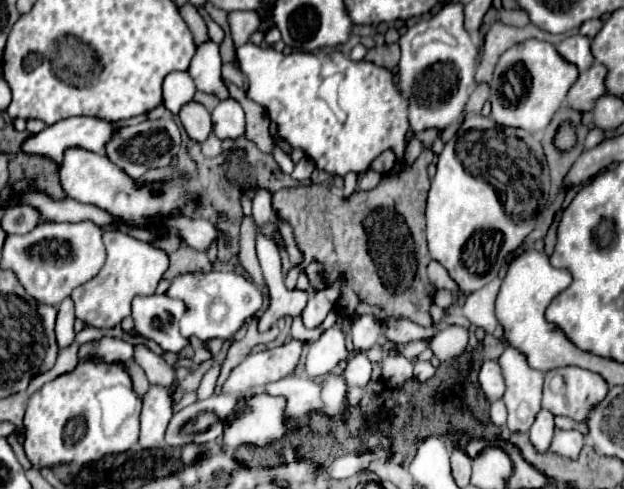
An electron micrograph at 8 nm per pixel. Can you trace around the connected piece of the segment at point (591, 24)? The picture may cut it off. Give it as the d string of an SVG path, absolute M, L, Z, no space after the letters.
M591 19L591 21L585 21L581 27L579 27L579 33L581 35L585 35L585 37L589 37L589 39L593 39L597 33L599 33L599 29L601 29L601 21L599 19Z

